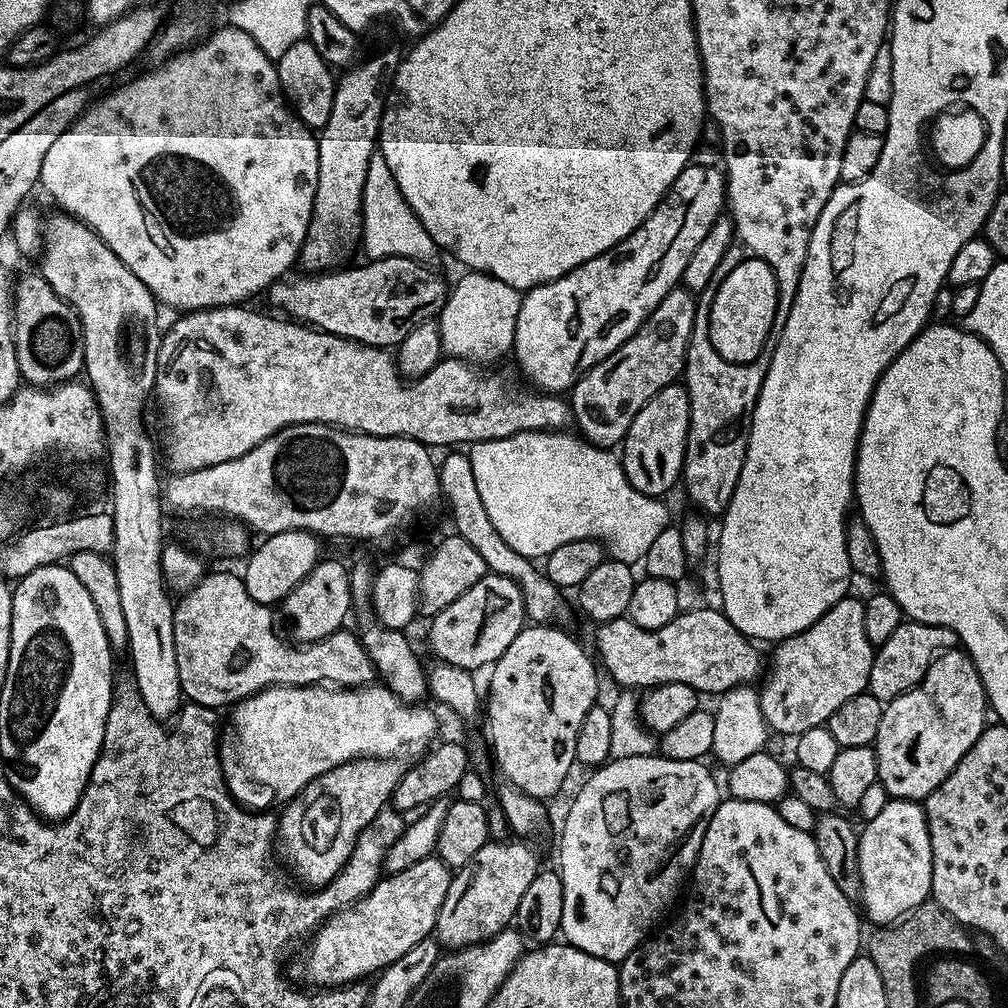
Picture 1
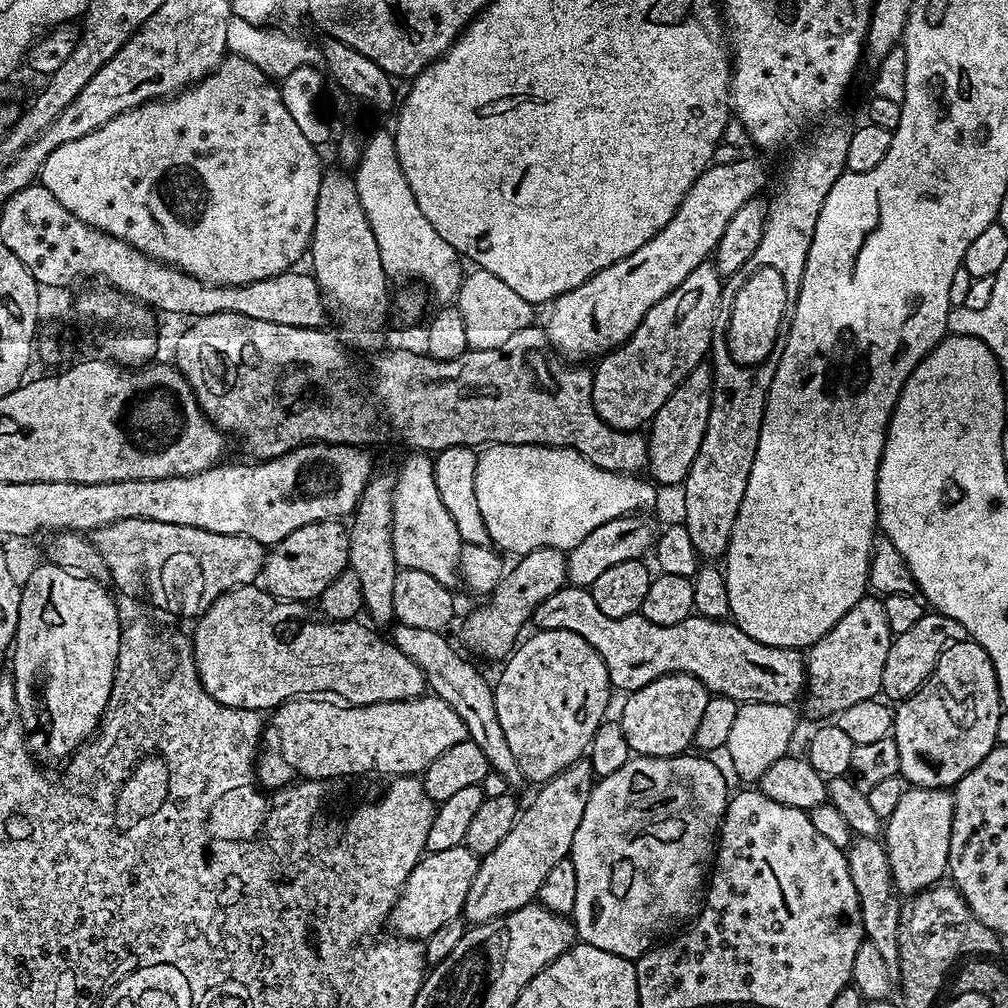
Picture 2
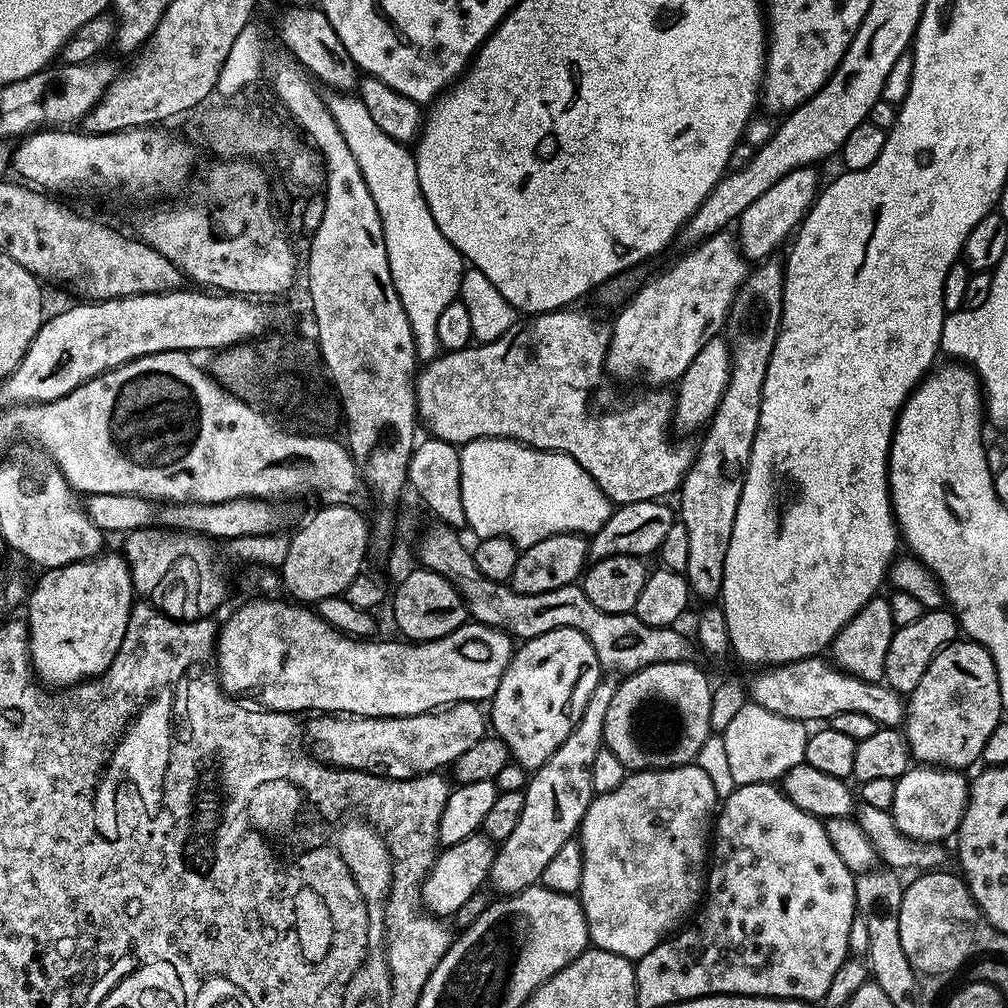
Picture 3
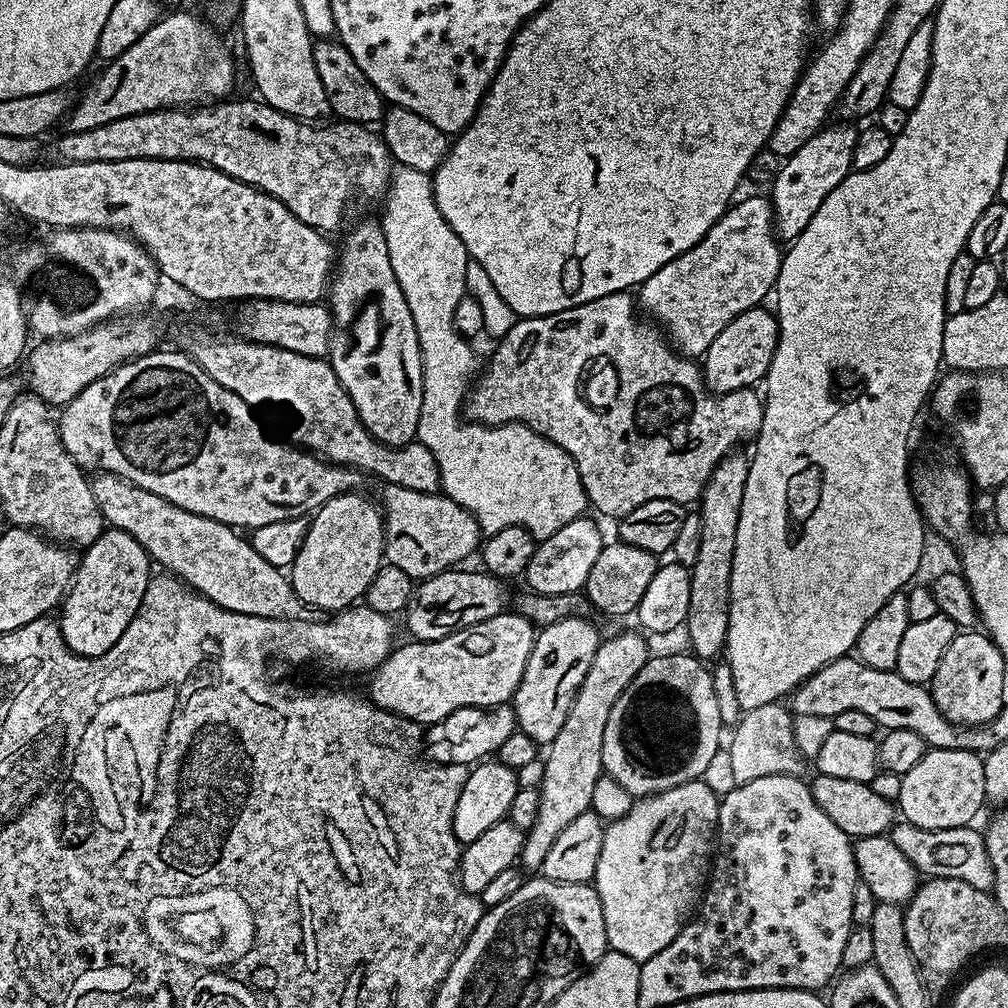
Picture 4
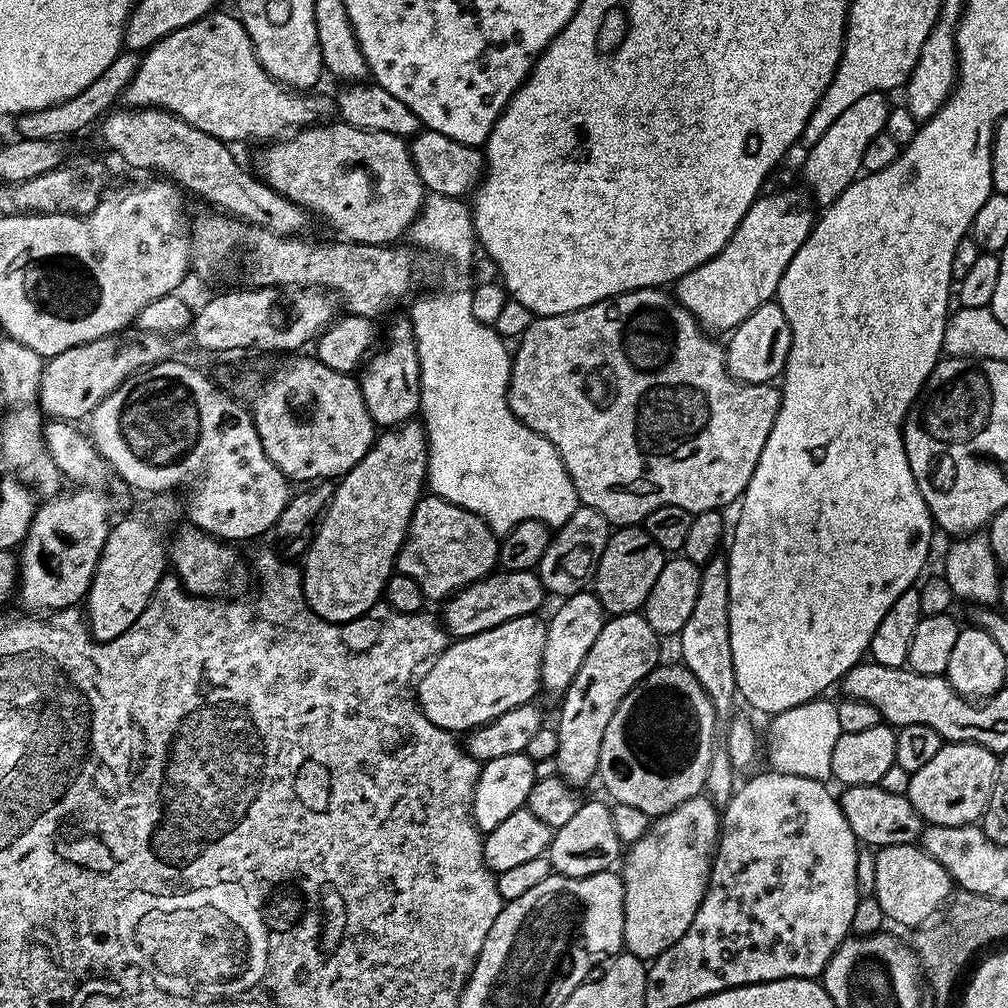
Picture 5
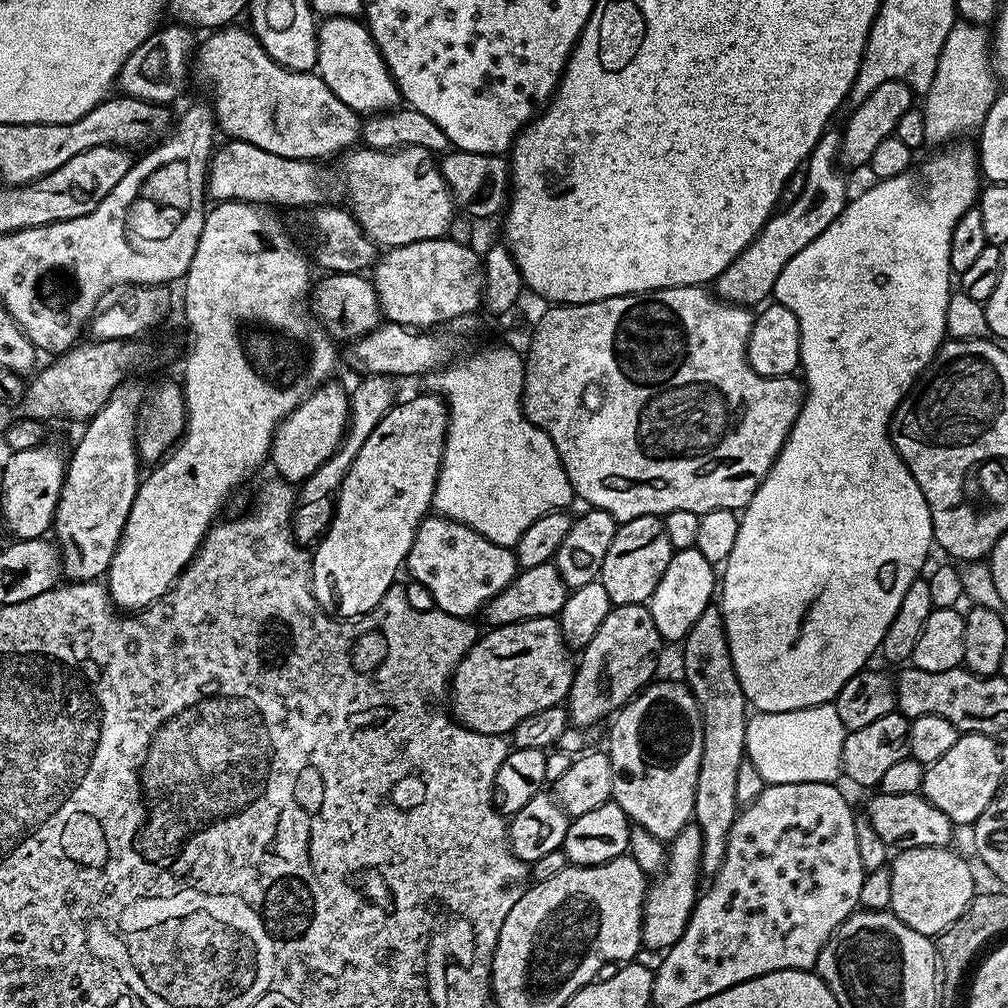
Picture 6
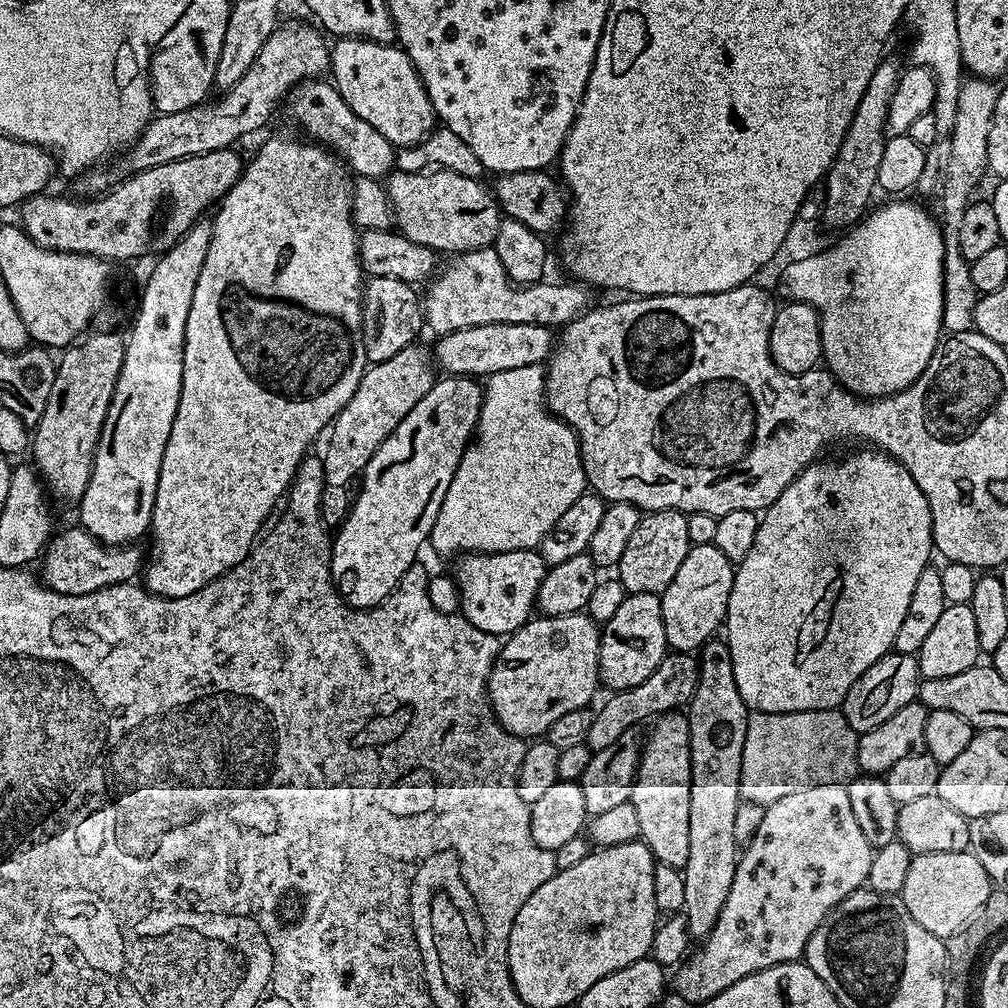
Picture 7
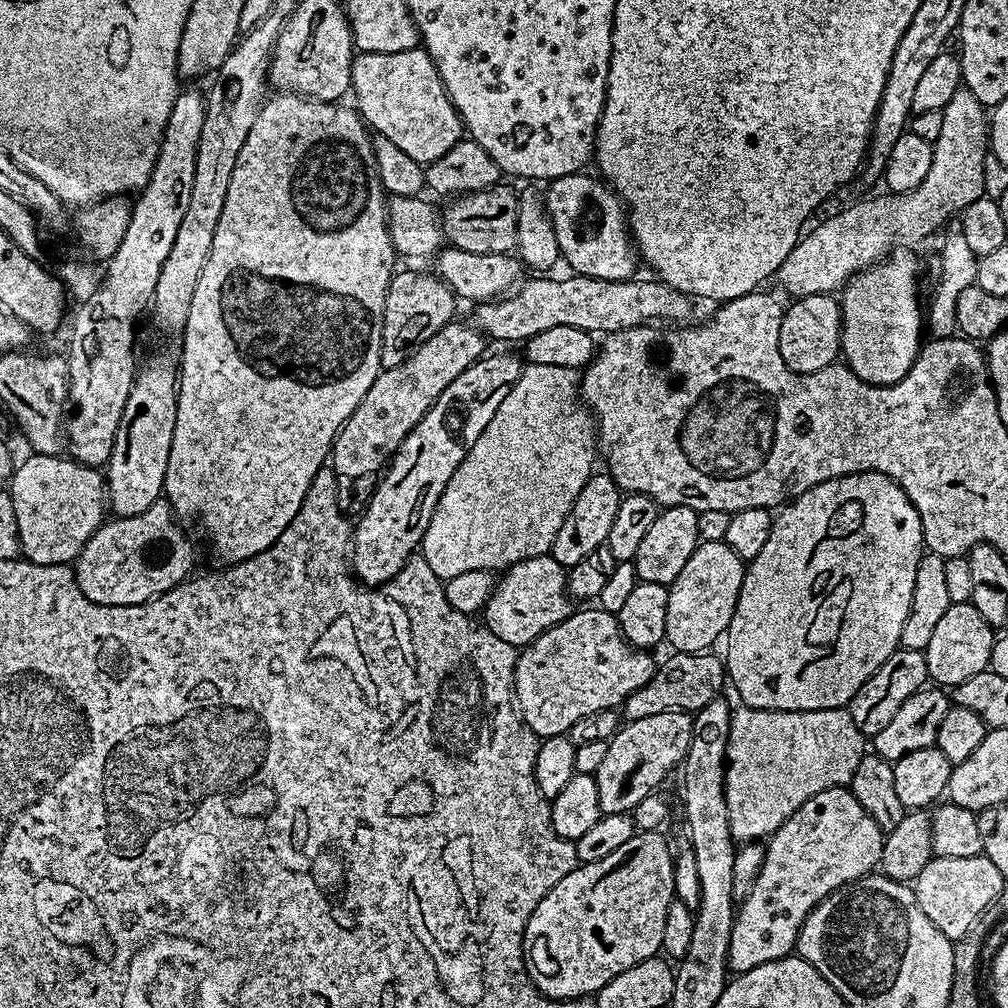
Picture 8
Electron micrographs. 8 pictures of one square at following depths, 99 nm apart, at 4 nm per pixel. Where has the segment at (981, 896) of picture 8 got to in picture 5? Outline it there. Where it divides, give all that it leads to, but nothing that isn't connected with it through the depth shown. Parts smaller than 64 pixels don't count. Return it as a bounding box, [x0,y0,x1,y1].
[875,844,954,930]

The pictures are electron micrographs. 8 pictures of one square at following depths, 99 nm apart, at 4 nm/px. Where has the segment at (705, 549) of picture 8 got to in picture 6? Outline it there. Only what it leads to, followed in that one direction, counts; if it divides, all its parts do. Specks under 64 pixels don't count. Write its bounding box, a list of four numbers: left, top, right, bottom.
[647,546,718,641]

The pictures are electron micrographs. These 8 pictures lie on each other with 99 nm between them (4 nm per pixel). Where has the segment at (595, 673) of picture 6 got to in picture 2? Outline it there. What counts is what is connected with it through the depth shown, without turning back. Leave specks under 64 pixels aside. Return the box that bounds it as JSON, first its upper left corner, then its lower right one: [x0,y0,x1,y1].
[462,758,594,925]

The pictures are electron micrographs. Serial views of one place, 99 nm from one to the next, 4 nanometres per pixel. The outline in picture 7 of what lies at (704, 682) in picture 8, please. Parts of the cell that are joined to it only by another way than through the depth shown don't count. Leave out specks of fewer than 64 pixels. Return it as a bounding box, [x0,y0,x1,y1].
[586,651,700,753]

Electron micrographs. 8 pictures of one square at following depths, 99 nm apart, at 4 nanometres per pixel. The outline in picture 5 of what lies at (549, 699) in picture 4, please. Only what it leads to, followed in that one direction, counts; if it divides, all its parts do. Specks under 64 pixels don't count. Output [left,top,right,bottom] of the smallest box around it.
[540,590,606,694]

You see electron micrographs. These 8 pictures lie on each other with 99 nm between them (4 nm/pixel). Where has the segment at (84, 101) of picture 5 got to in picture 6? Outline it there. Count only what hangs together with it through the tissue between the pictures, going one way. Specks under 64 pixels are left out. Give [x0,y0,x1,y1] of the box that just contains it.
[114,27,194,106]

